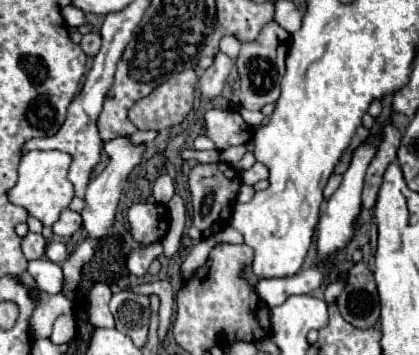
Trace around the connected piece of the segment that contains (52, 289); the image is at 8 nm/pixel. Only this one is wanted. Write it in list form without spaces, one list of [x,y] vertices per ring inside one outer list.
[[[45,257],[35,259],[35,261],[29,263],[27,271],[35,277],[39,289],[43,289],[47,293],[59,293],[61,291],[63,279],[59,277],[59,265],[57,263],[53,263],[53,261],[45,259]]]

